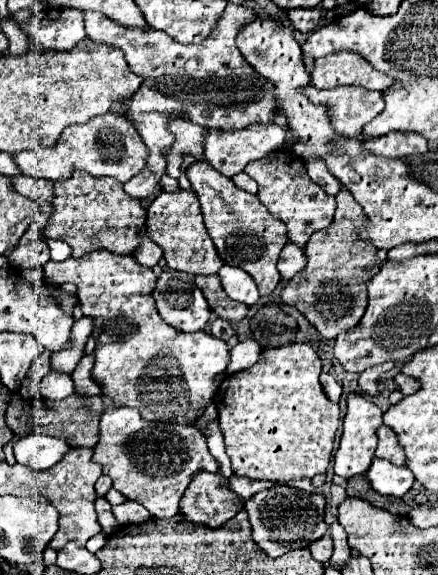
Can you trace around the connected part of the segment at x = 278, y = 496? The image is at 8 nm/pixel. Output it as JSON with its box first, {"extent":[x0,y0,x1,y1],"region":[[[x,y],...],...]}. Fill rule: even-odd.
{"extent":[244,484,328,558],"region":[[[286,484],[272,486],[268,490],[254,494],[244,504],[250,516],[254,542],[262,546],[262,550],[272,558],[312,544],[328,532],[328,524],[324,522],[324,502],[326,498],[322,494],[304,492]]]}

